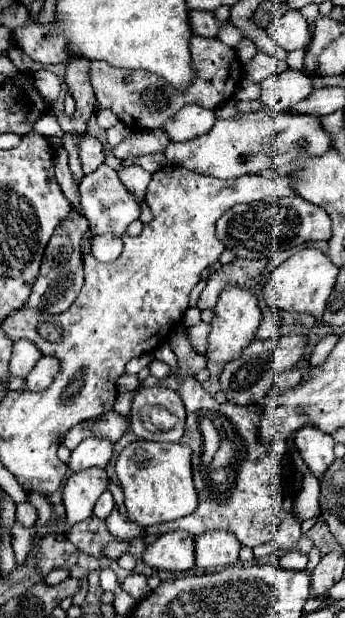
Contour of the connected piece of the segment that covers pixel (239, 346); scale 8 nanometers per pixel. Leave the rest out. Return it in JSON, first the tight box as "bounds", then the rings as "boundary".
{"bounds":[208,283,262,363],"boundary":[[[228,283],[218,297],[218,303],[214,307],[214,319],[212,319],[212,331],[210,331],[210,345],[208,345],[208,355],[214,361],[228,363],[230,359],[236,359],[246,345],[250,345],[256,337],[256,329],[262,321],[262,311],[256,299],[256,293],[250,289],[242,289],[236,283]]]}

